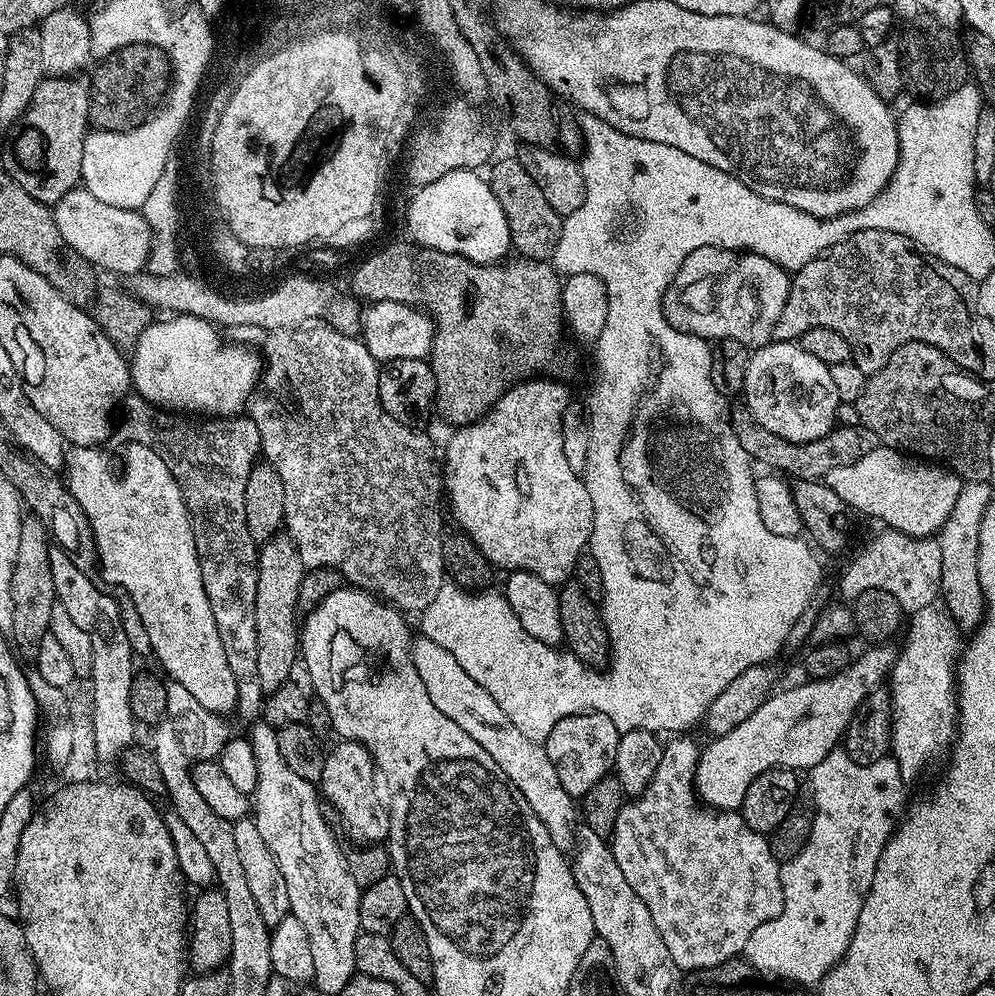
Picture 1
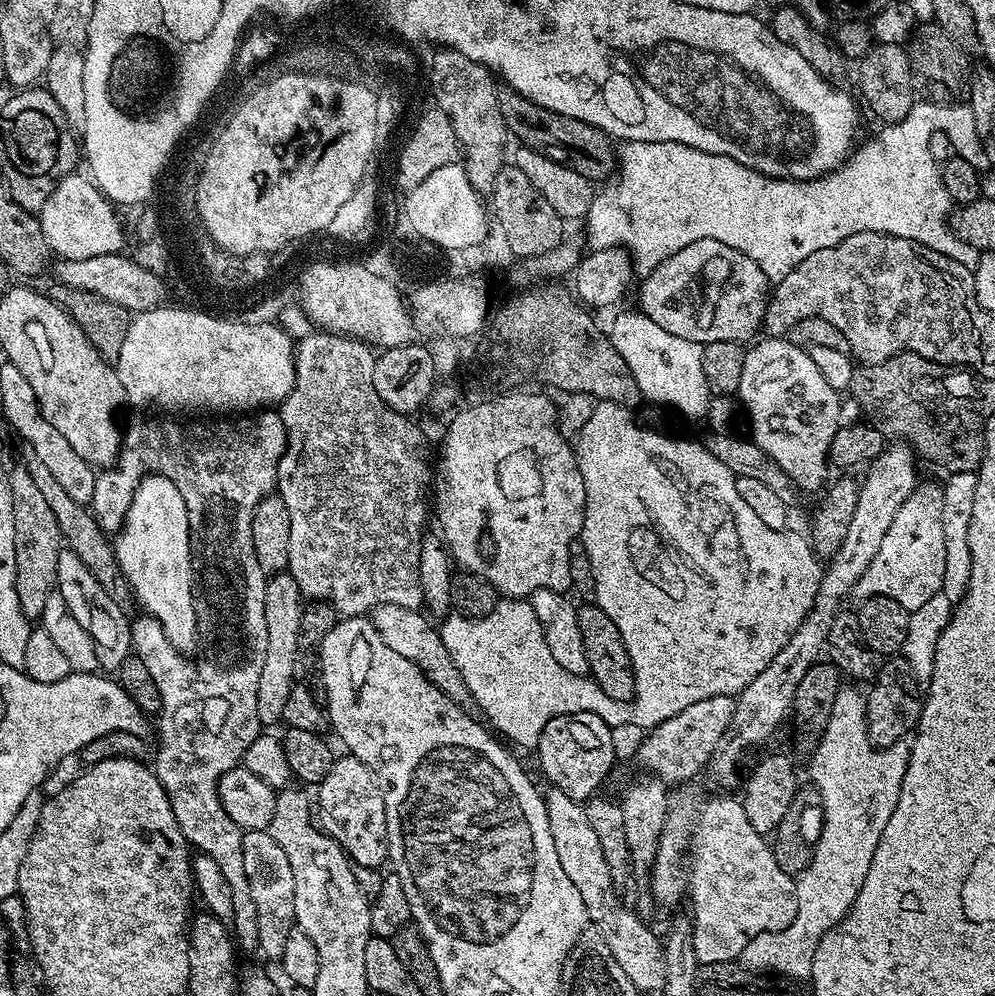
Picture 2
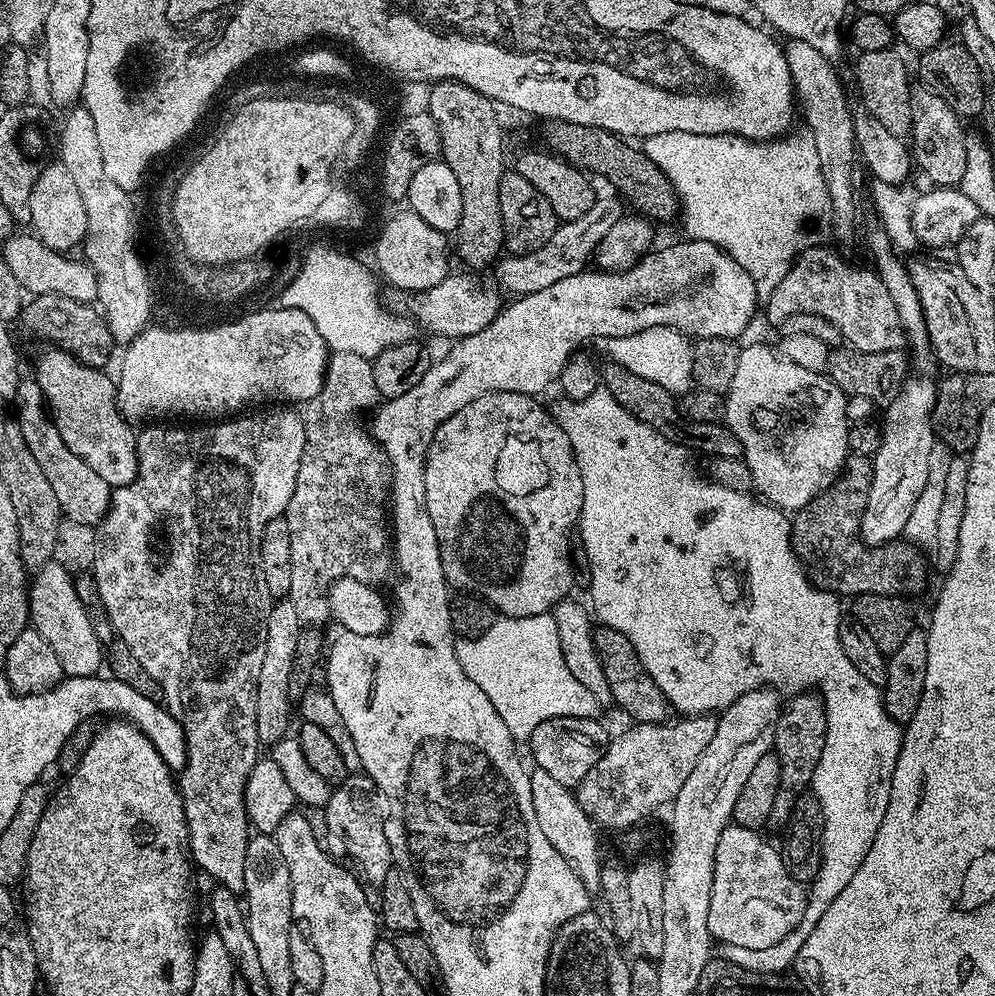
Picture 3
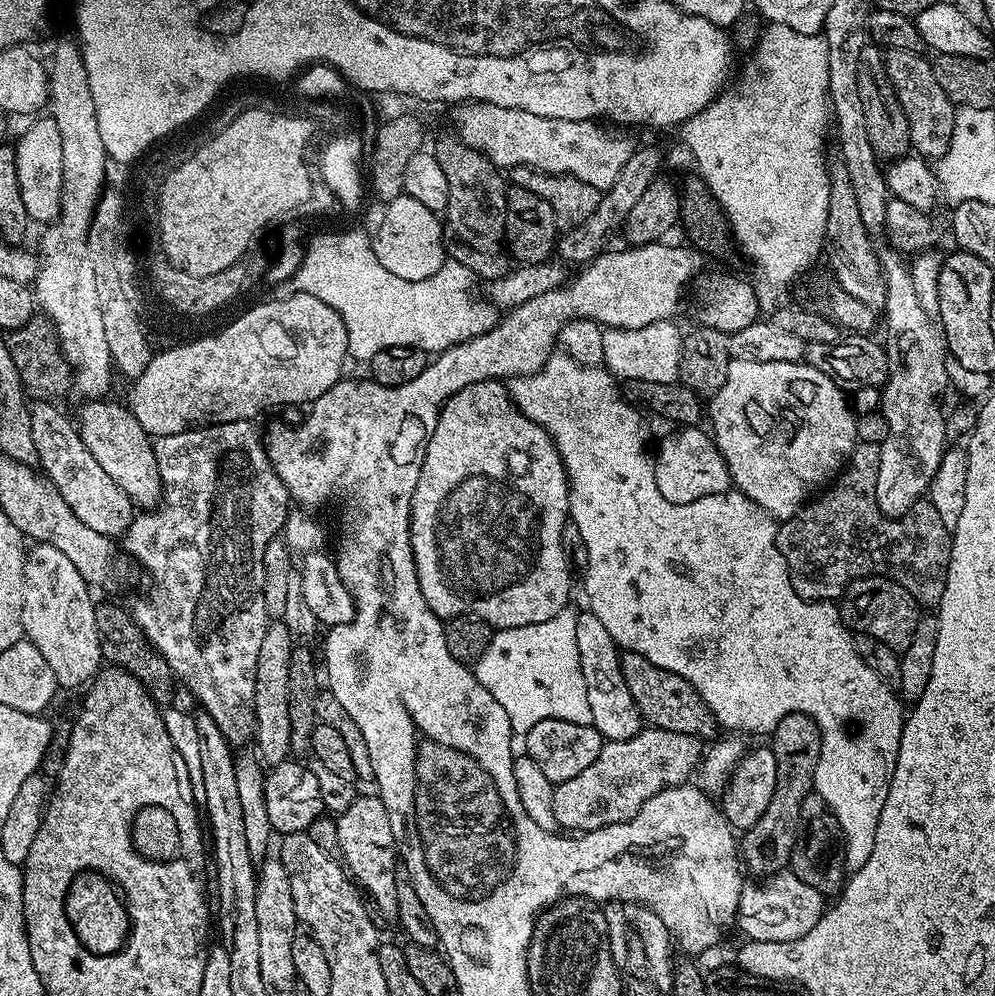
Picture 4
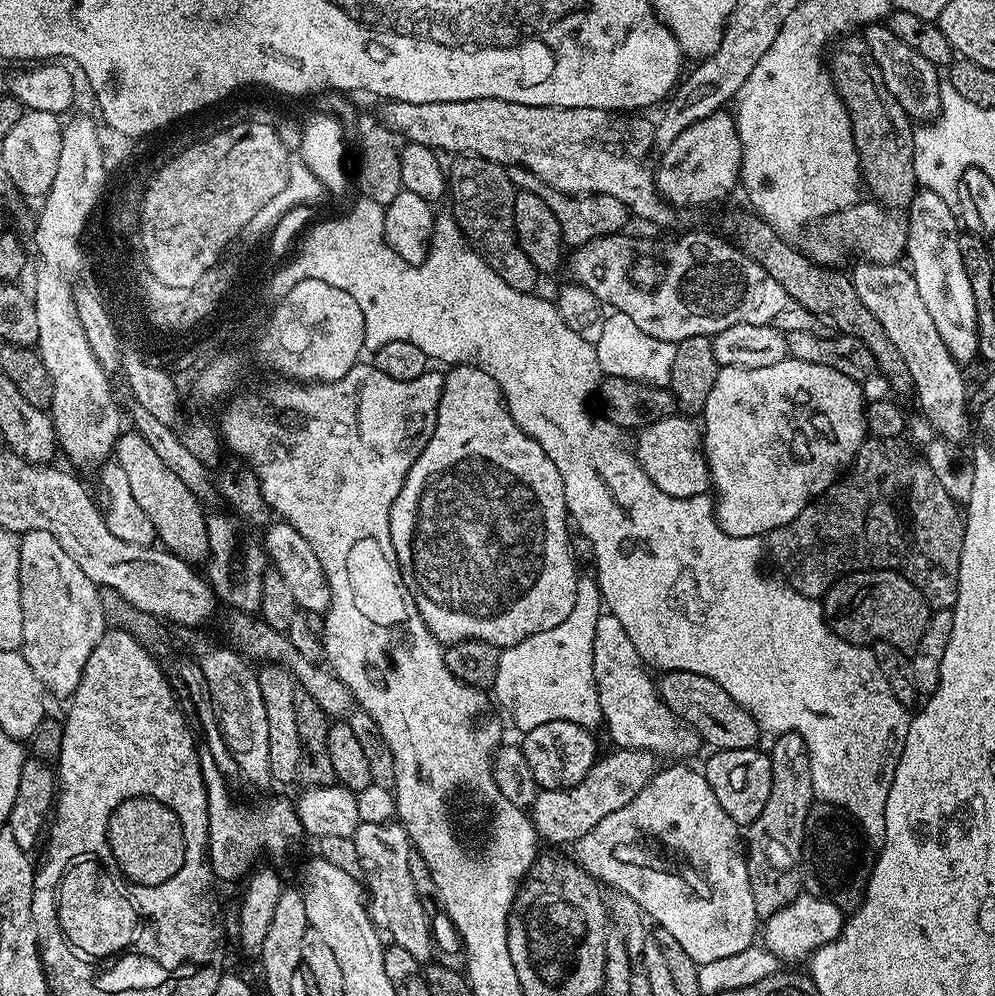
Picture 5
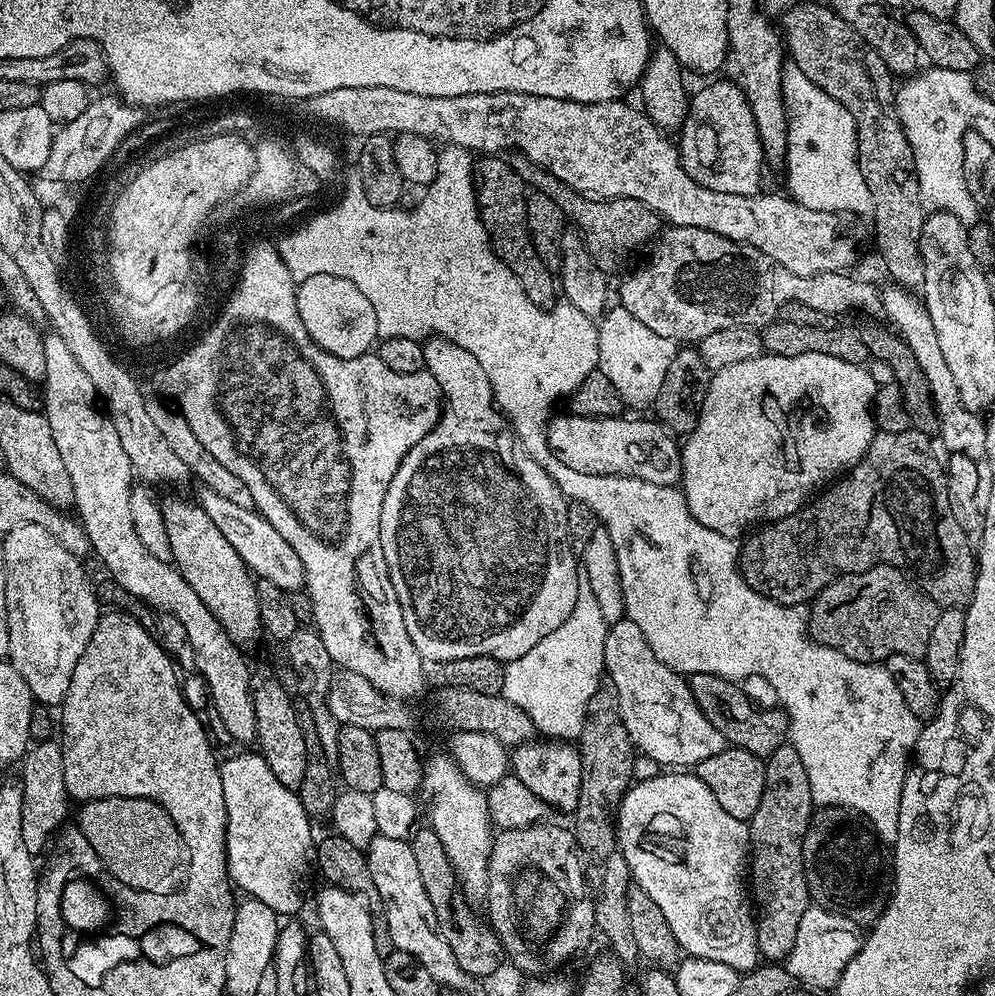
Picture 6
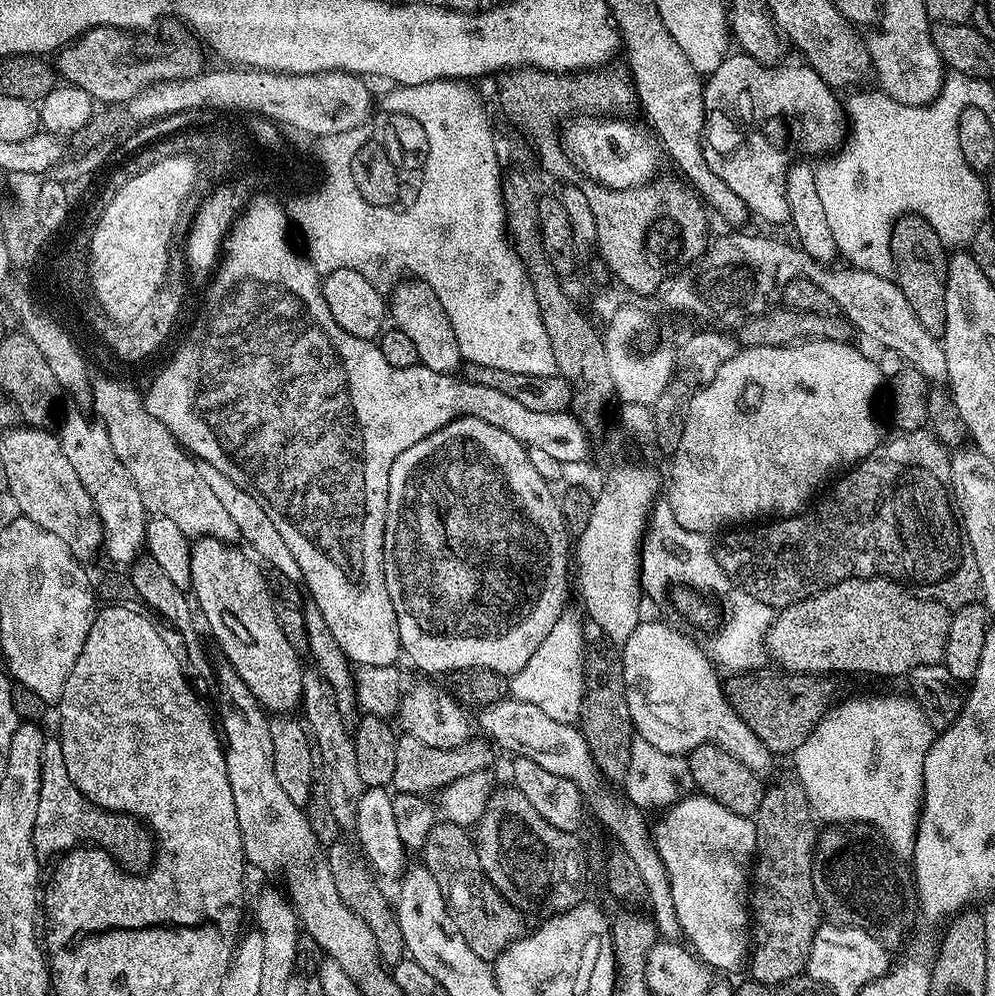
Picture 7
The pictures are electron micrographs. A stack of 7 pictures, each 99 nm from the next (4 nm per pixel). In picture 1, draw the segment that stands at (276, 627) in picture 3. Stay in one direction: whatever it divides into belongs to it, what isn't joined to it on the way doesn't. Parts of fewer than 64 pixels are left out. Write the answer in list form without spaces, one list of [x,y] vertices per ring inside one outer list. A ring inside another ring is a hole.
[[[286,534],[271,536],[265,544],[259,545],[256,565],[258,594],[254,622],[258,626],[258,682],[261,693],[267,694],[289,683],[292,663],[298,660],[300,633],[296,607],[306,569],[294,542]]]

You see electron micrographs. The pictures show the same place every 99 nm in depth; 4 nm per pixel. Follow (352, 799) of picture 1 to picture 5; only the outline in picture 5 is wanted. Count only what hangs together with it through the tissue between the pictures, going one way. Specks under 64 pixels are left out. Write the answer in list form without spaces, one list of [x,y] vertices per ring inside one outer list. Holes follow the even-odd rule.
[[[361,822],[356,827],[356,833],[351,836],[357,850],[359,871],[366,885],[367,895],[370,897],[370,915],[377,929],[384,929],[393,934],[392,943],[402,946],[415,960],[428,962],[434,956],[434,941],[432,939],[432,921],[427,912],[425,901],[420,899],[418,890],[414,886],[414,878],[410,878],[410,854],[413,852],[412,842],[408,838],[408,831],[399,822]]]

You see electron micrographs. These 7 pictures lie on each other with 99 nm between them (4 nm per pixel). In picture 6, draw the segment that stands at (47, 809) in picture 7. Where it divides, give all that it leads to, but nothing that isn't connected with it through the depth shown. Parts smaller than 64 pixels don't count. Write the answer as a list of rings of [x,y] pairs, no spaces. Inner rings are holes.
[[[55,739],[33,743],[24,754],[19,779],[22,781],[22,842],[30,850],[33,858],[48,844],[48,839],[56,832],[56,827],[68,816],[70,793],[64,781],[62,750]],[[109,796],[84,802],[80,808],[78,832],[94,846],[103,871],[138,890],[158,892],[165,889],[186,852],[169,809],[146,797]]]

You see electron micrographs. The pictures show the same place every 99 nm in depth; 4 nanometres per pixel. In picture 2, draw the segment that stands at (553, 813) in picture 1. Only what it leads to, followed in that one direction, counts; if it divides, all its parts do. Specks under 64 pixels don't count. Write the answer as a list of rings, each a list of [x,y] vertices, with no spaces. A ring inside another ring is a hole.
[[[383,603],[382,606],[374,608],[370,614],[372,624],[378,630],[379,637],[390,650],[402,655],[408,661],[414,661],[424,671],[432,684],[438,686],[443,693],[446,693],[450,700],[459,705],[465,705],[471,701],[471,695],[461,672],[454,666],[445,643],[442,642],[439,629],[433,624],[430,625],[429,617],[419,609],[391,605]],[[423,614],[423,615],[422,615]],[[428,619],[428,620],[427,620]]]

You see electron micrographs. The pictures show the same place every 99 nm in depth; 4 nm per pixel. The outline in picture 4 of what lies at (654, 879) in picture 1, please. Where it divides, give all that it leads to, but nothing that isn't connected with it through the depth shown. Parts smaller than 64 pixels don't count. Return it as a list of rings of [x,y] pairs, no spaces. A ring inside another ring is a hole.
[[[781,870],[763,882],[745,883],[736,911],[736,924],[748,940],[790,942],[802,938],[802,934],[810,934],[825,911],[826,897],[821,892],[814,890],[814,886],[806,886],[806,882],[790,870]]]

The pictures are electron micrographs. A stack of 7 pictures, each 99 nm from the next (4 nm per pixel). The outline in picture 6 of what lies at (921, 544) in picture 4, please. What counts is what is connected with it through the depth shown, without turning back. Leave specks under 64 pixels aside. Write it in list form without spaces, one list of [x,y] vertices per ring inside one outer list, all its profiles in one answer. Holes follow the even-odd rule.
[[[910,427],[902,430],[898,434],[877,431],[873,436],[866,454],[861,460],[849,468],[843,476],[839,477],[831,486],[825,487],[815,498],[809,499],[803,508],[798,509],[794,514],[790,514],[781,520],[771,521],[759,530],[753,531],[748,541],[740,544],[739,566],[740,572],[744,575],[744,580],[758,594],[770,598],[779,604],[791,604],[793,606],[804,606],[815,598],[820,591],[837,576],[854,574],[862,570],[870,570],[879,564],[889,564],[895,568],[903,568],[905,572],[911,574],[918,581],[924,593],[939,605],[941,609],[958,608],[967,605],[974,594],[976,585],[976,557],[974,546],[968,540],[967,535],[962,532],[961,526],[958,526],[958,519],[954,518],[953,511],[950,510],[950,494],[947,493],[947,480],[945,465],[938,457],[932,453],[933,437],[922,434],[917,428]]]

